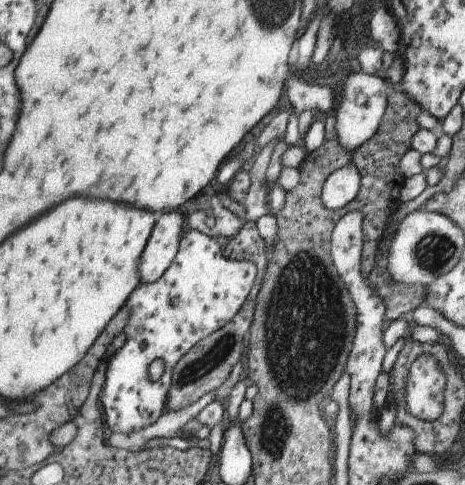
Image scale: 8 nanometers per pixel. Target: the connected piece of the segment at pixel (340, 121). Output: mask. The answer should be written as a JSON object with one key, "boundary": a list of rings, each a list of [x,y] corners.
{"boundary":[[[353,73],[346,78],[337,107],[336,135],[341,146],[349,152],[365,144],[377,132],[385,116],[392,86],[377,75]]]}

